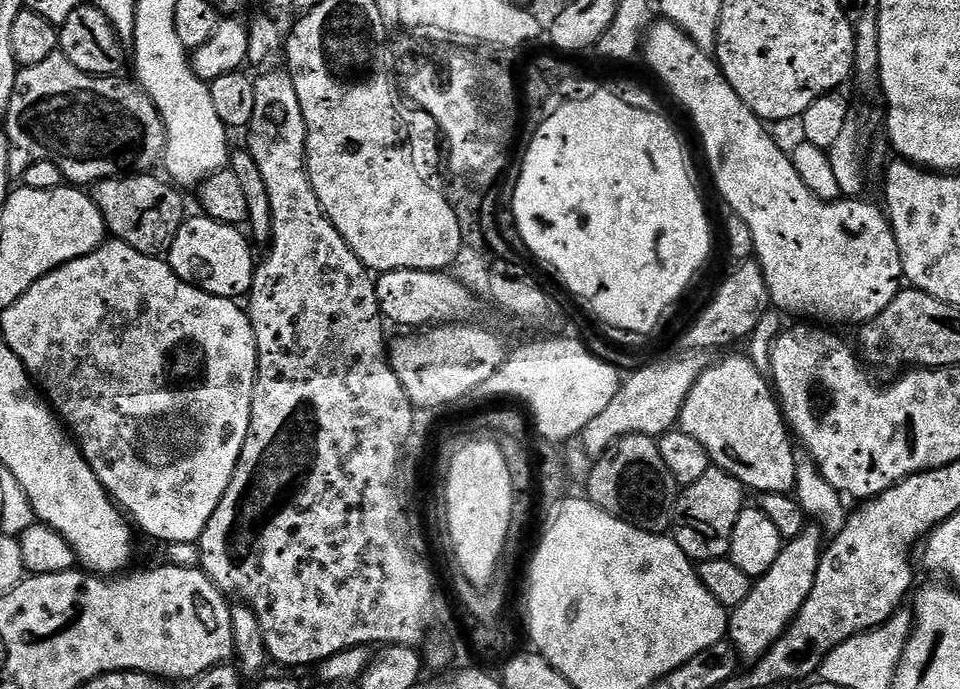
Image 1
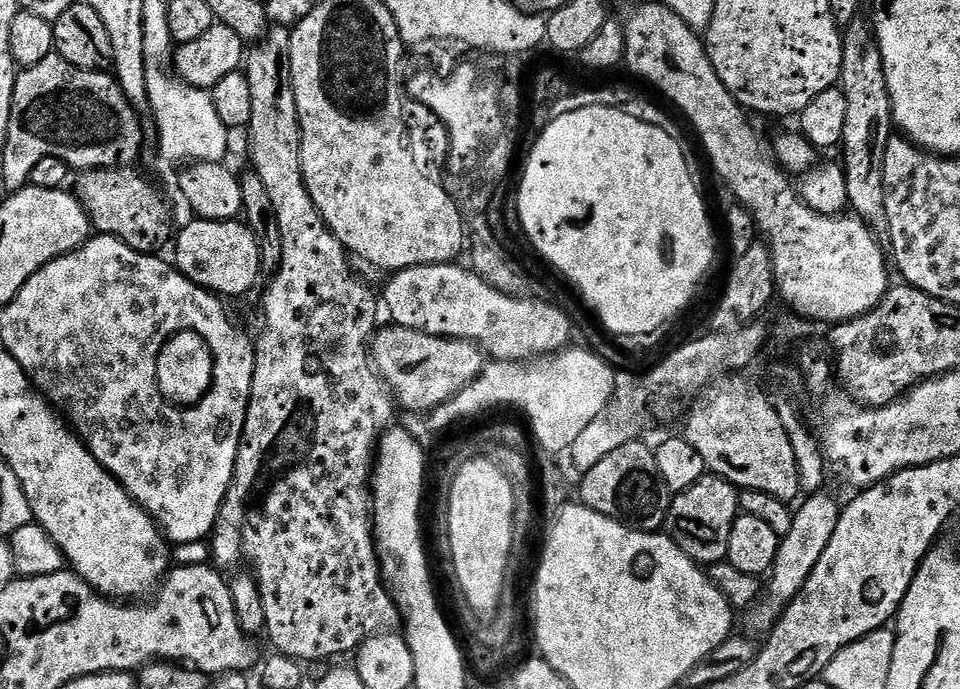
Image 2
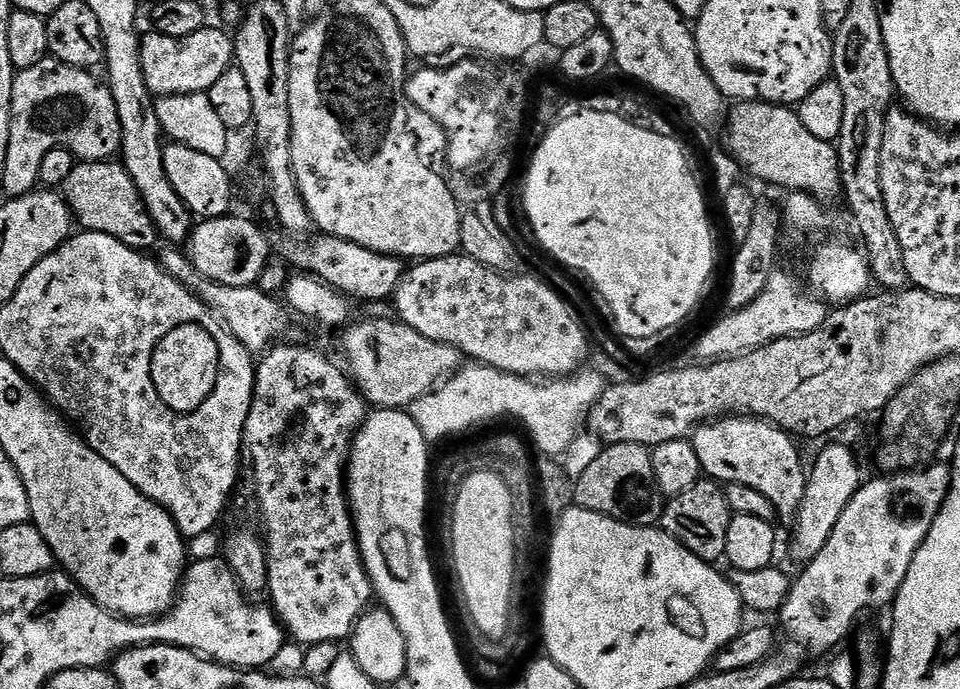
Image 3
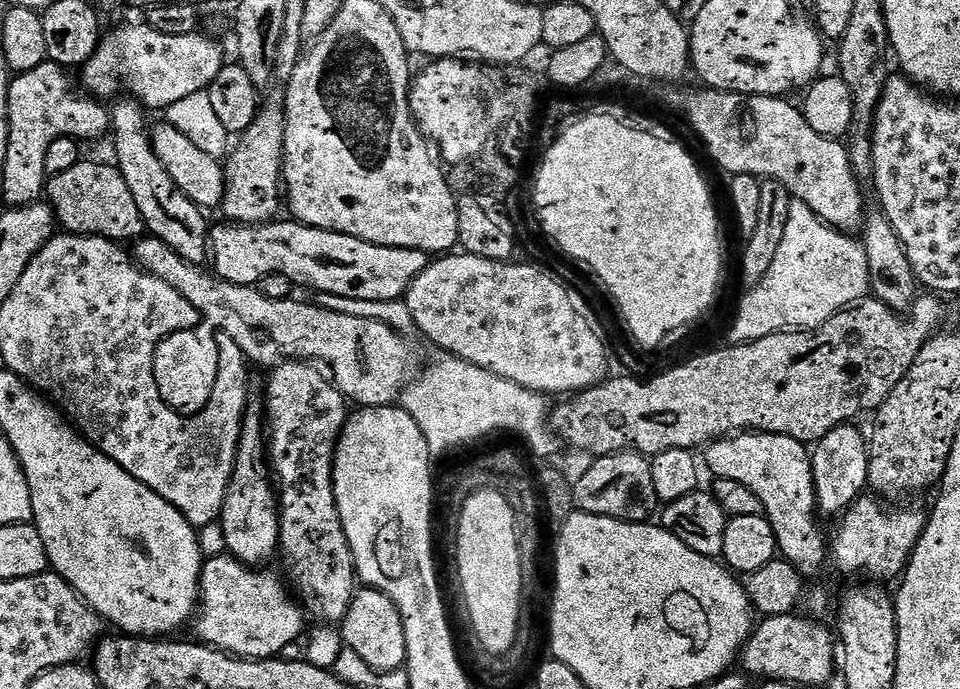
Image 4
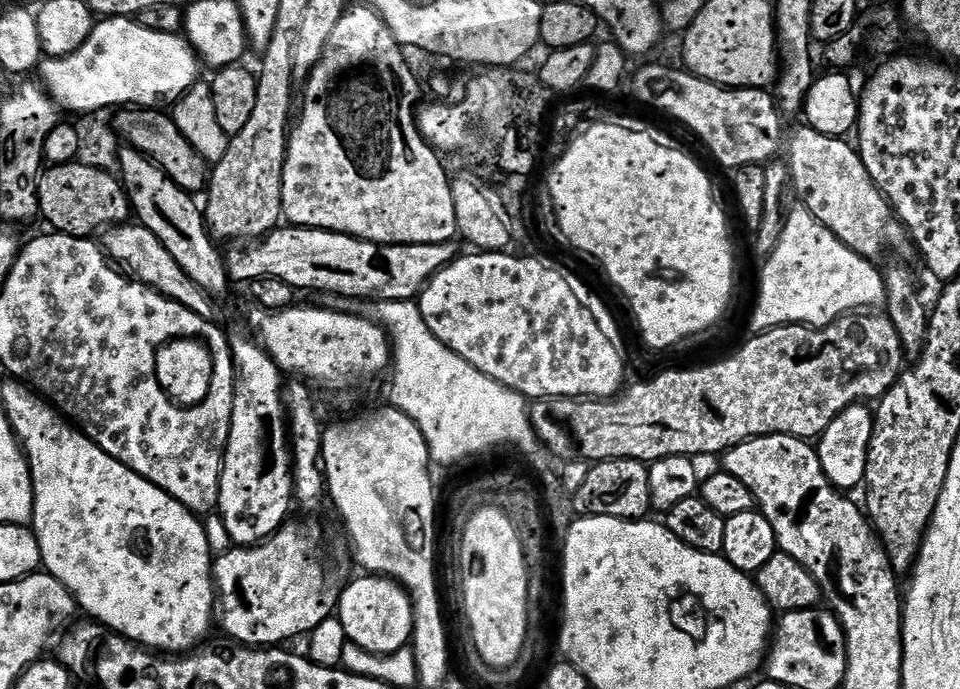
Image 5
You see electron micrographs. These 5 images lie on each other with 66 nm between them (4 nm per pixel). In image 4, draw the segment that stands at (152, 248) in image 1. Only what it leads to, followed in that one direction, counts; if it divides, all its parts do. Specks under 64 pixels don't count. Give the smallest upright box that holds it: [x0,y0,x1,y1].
[46,158,145,242]

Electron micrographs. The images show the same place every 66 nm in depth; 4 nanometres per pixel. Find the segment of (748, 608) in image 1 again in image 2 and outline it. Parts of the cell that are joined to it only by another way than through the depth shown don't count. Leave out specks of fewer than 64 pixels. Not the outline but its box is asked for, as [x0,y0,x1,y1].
[745,490,841,631]

